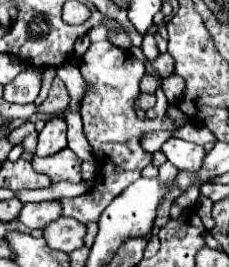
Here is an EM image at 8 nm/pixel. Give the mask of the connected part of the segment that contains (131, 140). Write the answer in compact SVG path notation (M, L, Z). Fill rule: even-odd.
M109 41L91 43L87 54L79 62L79 70L83 80L87 82L87 90L81 102L83 132L95 154L99 166L99 180L87 194L79 198L61 198L61 204L63 216L75 218L79 222L97 222L99 214L107 208L107 204L131 182L135 182L141 176L141 170L151 162L153 154L141 148L141 138L151 130L173 131L179 126L167 117L152 120L137 118L135 100L140 93L139 85L141 78L145 76L145 66L129 50L115 48Z

